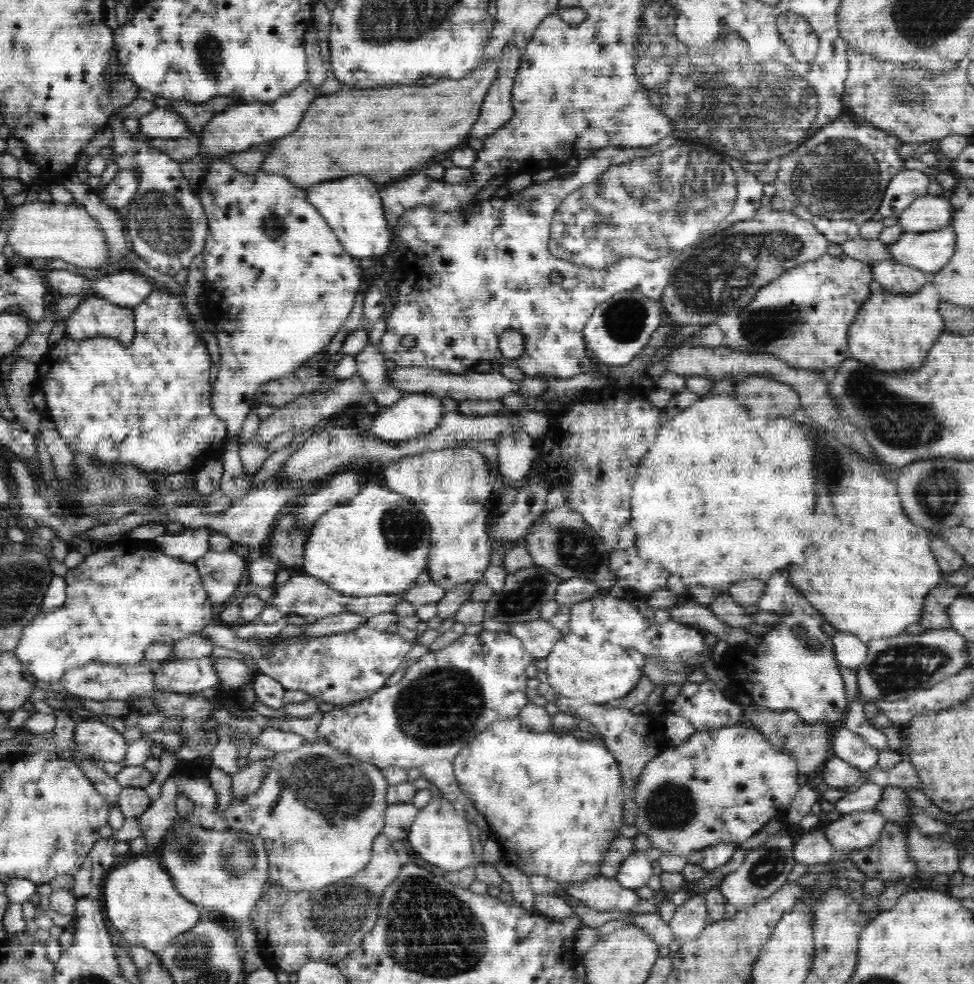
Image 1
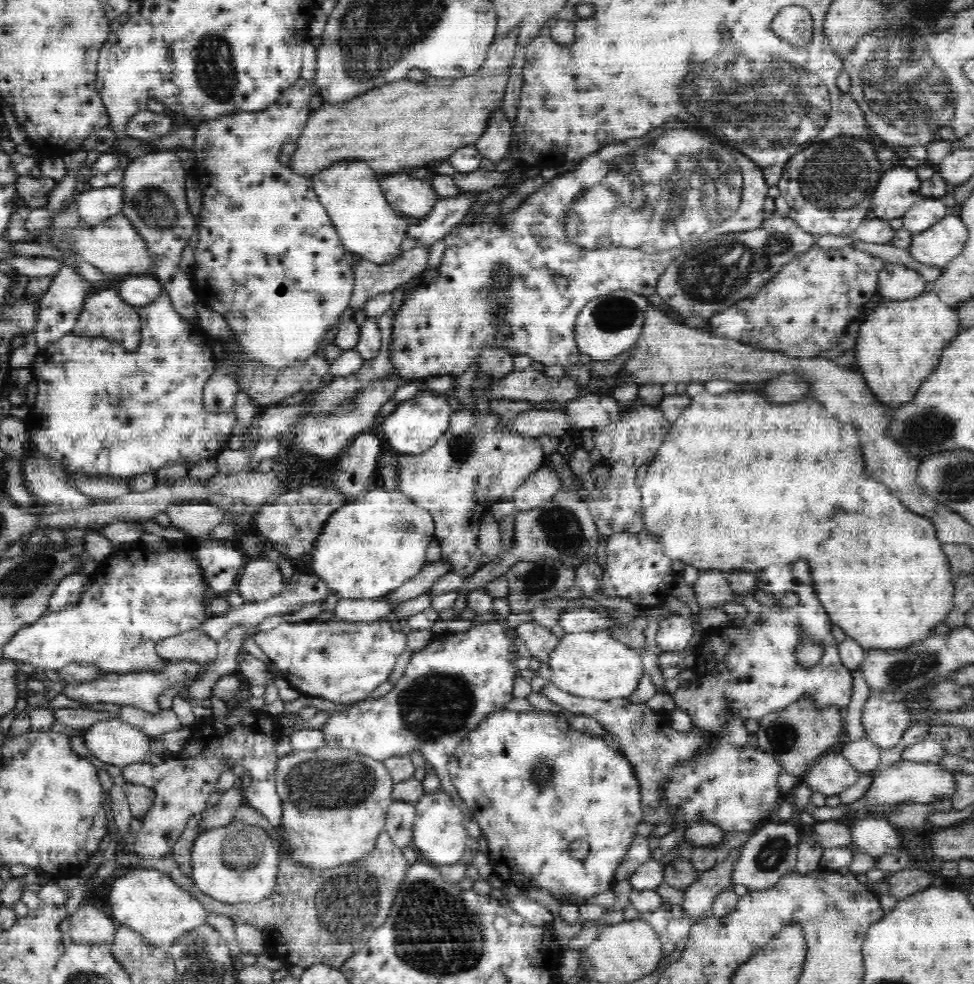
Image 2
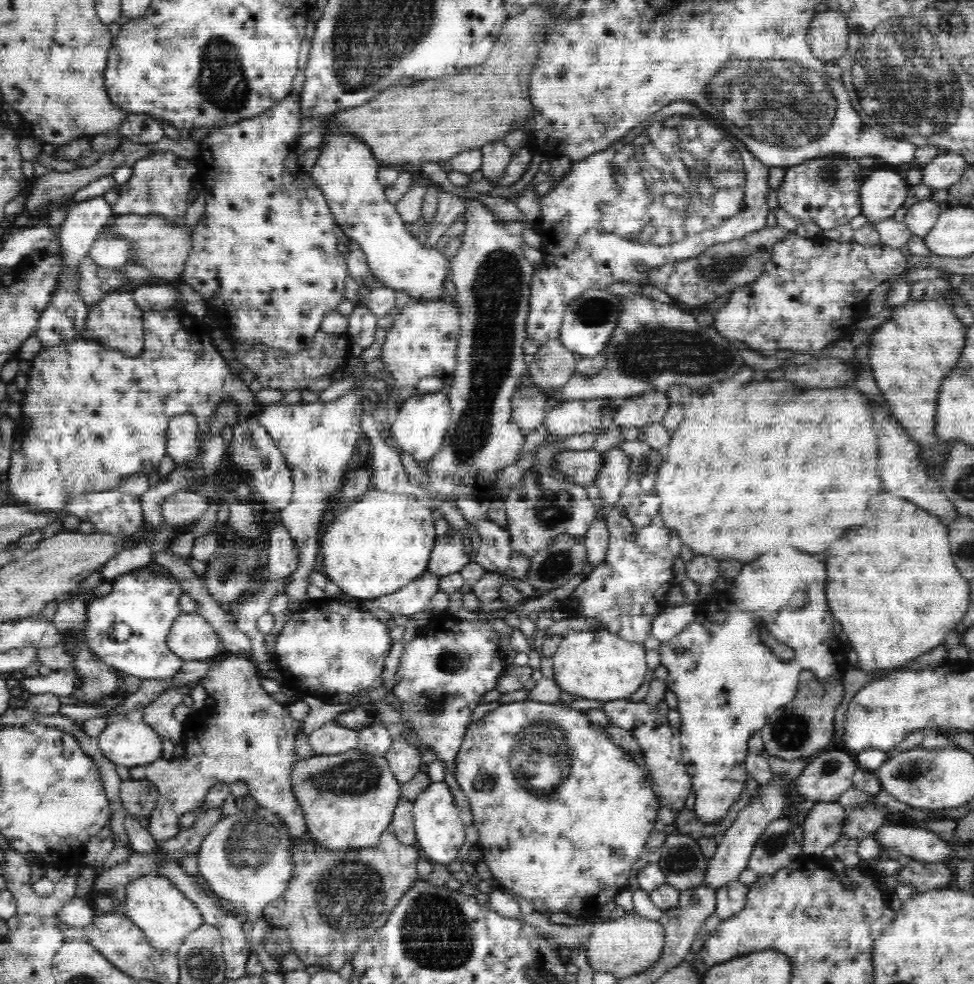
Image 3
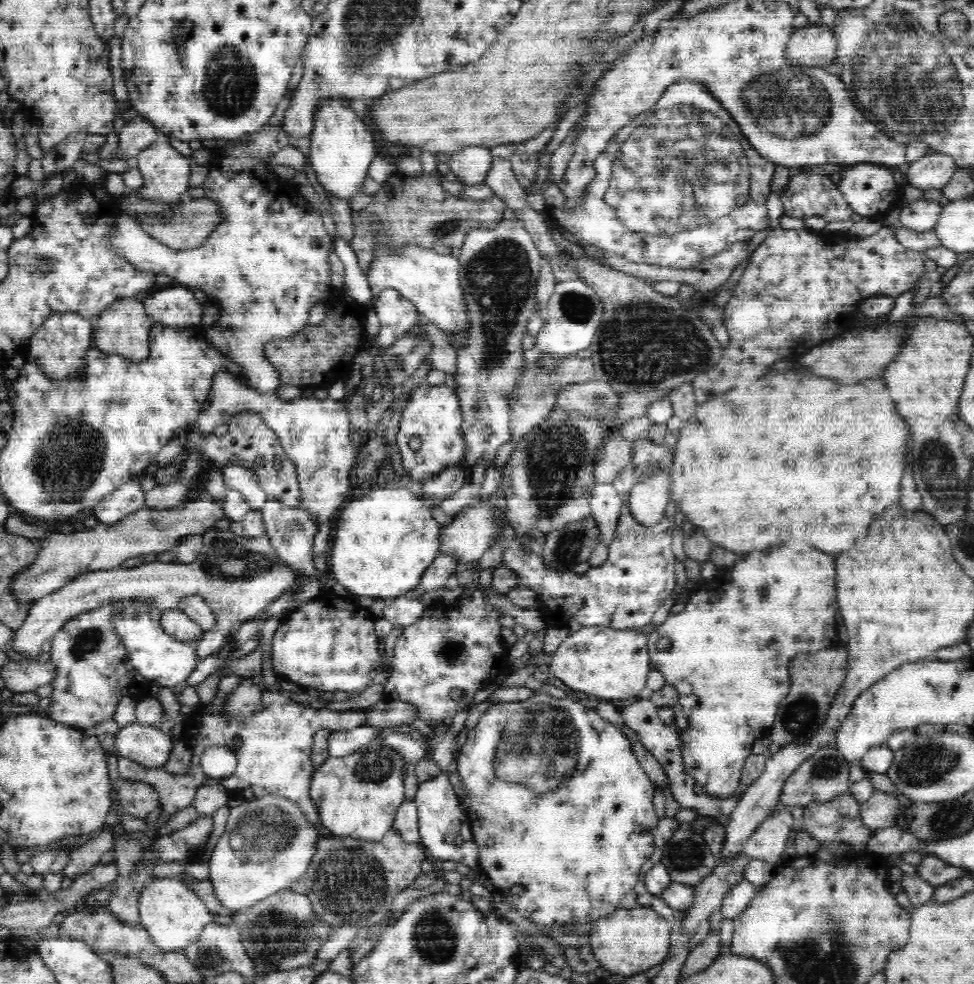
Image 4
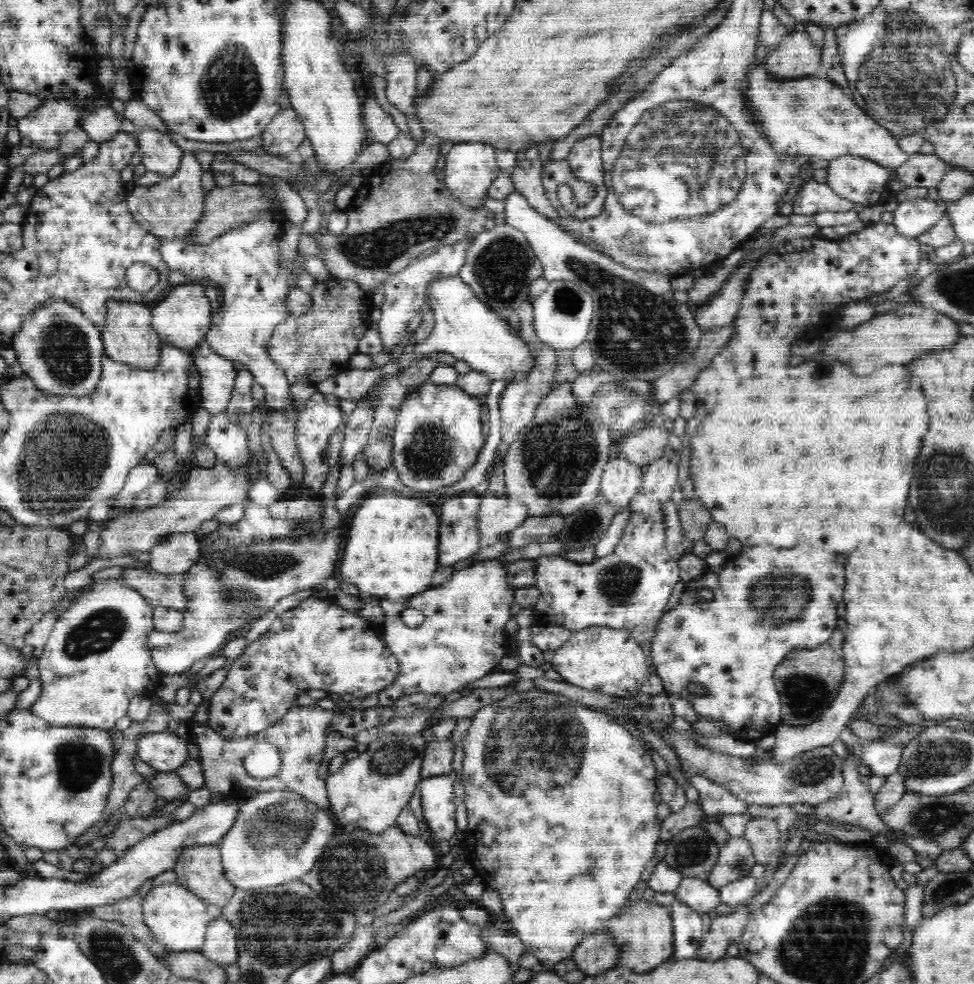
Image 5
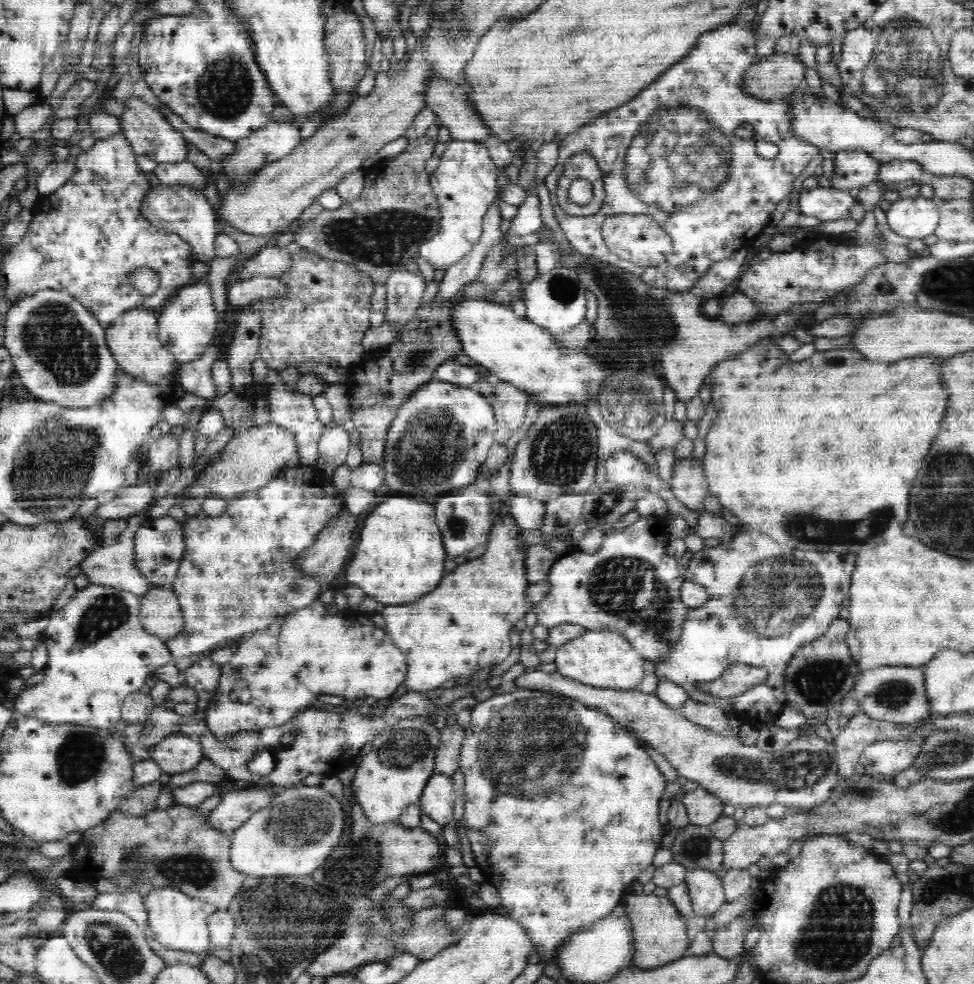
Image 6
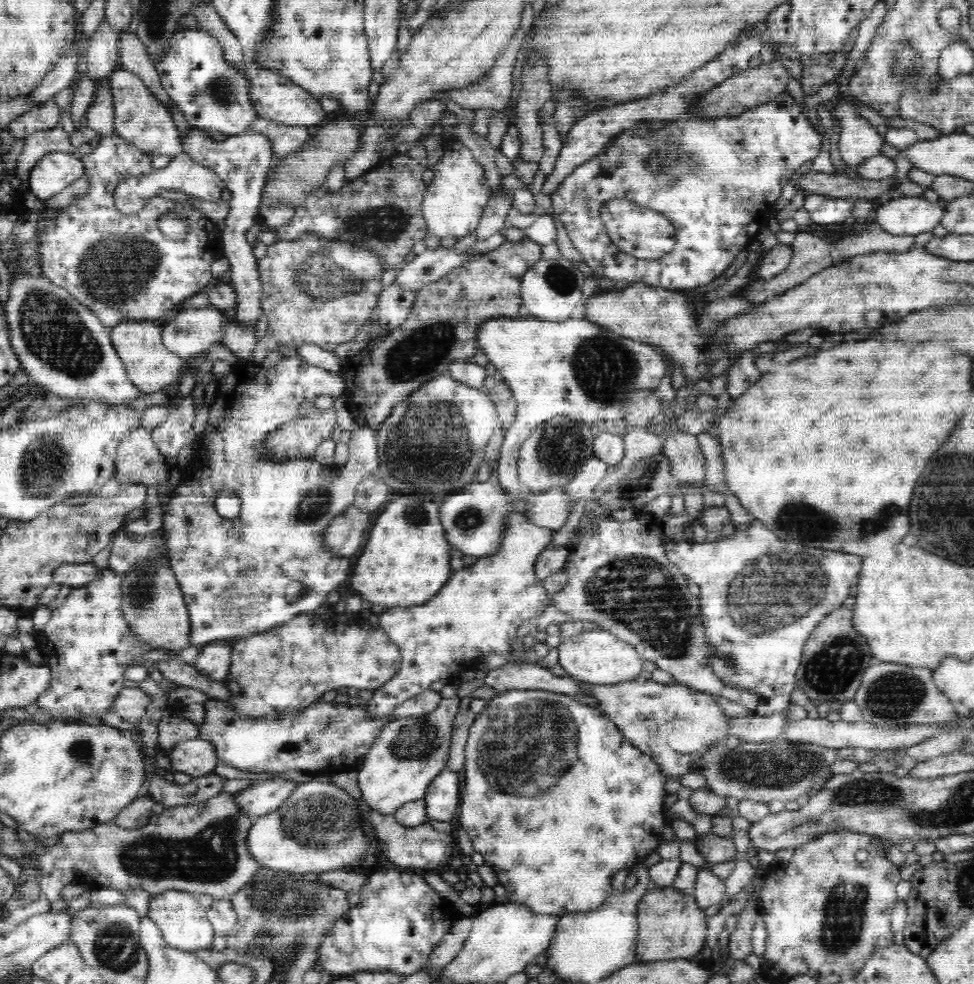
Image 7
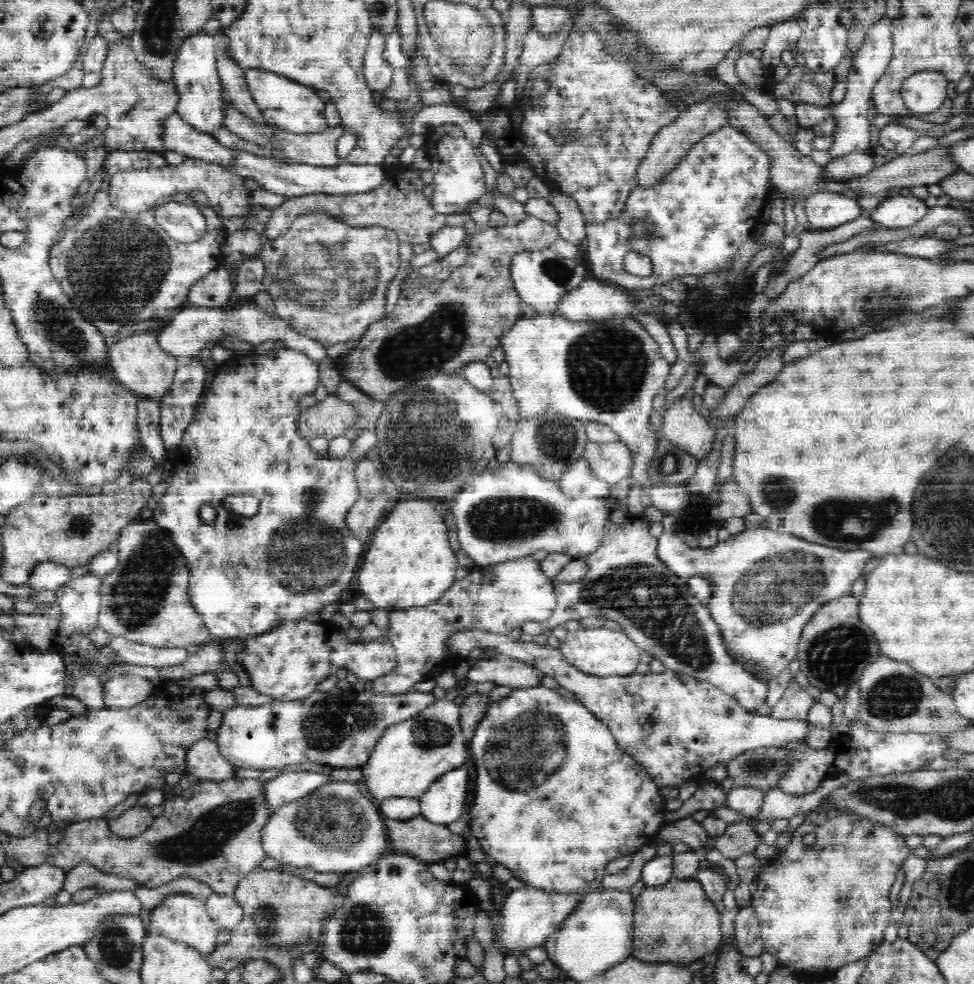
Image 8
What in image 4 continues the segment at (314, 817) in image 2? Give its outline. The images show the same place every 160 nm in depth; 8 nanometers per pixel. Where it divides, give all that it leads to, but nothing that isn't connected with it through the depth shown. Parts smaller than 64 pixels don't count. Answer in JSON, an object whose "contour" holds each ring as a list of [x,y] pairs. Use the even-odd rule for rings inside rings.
{"contour":[[[386,744],[376,751],[363,749],[348,756],[328,757],[311,780],[311,799],[318,804],[325,834],[374,842],[392,830],[395,814],[405,799],[403,780],[407,764]]]}

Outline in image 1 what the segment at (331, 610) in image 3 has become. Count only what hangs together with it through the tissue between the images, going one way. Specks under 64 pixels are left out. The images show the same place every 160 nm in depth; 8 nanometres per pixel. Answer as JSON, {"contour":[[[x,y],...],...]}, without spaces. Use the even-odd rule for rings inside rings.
{"contour":[[[218,619],[204,626],[201,632],[204,637],[210,636],[211,642],[218,648],[244,653],[255,662],[259,673],[276,679],[284,688],[308,692],[335,706],[357,703],[385,687],[390,675],[400,668],[404,656],[413,647],[413,644],[401,636],[380,632],[366,625],[344,633],[322,635],[320,638],[302,635],[286,638],[279,643],[275,641],[276,636],[264,637],[264,642],[238,638],[232,633],[230,625]]]}

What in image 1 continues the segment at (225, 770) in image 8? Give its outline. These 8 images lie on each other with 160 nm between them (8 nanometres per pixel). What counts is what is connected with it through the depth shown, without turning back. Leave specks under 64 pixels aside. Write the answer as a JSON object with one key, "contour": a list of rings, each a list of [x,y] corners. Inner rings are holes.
{"contour":[[[84,720],[76,723],[76,749],[98,763],[121,763],[127,753],[126,739],[101,721]]]}

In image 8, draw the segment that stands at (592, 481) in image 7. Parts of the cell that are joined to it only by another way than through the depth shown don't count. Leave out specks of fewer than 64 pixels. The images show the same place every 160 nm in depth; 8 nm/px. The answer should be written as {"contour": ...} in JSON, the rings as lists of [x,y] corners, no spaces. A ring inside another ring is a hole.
{"contour":[[[588,440],[584,458],[591,474],[608,485],[626,479],[633,466],[631,450],[620,440],[608,444],[598,444]]]}

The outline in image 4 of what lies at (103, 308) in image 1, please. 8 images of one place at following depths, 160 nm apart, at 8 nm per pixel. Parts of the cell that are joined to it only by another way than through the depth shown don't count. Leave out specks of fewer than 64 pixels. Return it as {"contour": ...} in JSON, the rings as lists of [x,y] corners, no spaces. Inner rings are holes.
{"contour":[[[135,298],[121,299],[93,319],[93,344],[98,350],[108,354],[118,354],[132,362],[139,363],[149,356],[150,334],[155,323],[145,311],[143,301]]]}

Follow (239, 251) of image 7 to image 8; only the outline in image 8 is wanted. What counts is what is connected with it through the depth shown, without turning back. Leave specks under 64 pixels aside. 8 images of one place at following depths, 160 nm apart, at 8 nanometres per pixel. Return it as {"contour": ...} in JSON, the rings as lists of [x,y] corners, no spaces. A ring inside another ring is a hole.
{"contour":[[[177,112],[161,122],[163,152],[180,152],[191,159],[205,160],[222,167],[236,158],[240,150],[222,146],[216,138],[189,125]]]}

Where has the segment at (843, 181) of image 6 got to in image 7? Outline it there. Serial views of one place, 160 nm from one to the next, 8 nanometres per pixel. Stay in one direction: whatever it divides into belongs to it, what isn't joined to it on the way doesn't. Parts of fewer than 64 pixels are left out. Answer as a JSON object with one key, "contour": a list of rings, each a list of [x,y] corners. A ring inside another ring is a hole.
{"contour":[[[839,100],[831,113],[841,126],[838,150],[848,167],[854,169],[866,158],[880,155],[885,138],[882,138],[871,124],[868,124],[868,120],[856,111],[854,103]]]}

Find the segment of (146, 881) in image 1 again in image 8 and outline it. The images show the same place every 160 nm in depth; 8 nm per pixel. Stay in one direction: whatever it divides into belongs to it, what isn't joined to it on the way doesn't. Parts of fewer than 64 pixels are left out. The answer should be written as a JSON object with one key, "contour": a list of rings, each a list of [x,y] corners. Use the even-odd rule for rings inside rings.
{"contour":[[[170,893],[151,910],[150,928],[157,933],[168,937],[174,942],[181,942],[207,954],[211,953],[218,945],[220,929],[209,917],[205,903],[188,893]]]}

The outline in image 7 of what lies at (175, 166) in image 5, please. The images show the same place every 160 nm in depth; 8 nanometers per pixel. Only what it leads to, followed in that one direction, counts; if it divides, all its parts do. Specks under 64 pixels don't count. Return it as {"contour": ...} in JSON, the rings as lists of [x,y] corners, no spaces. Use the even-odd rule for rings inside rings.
{"contour":[[[118,65],[111,74],[111,87],[114,93],[114,131],[117,137],[150,155],[173,158],[185,152],[170,111],[144,86],[140,77]]]}

